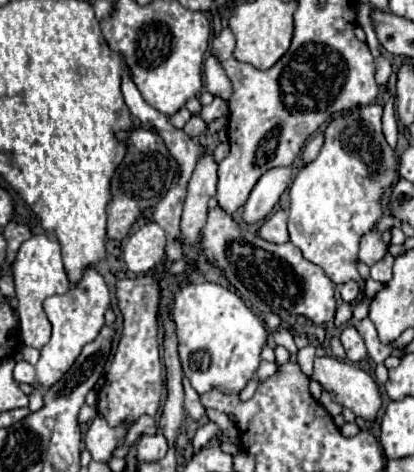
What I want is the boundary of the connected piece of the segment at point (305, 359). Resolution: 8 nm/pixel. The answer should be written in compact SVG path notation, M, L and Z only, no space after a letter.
M309 337L309 345L305 349L299 349L299 353L297 353L297 363L301 365L301 369L307 377L313 373L313 359L315 359L317 347L319 347L319 341L315 337Z

